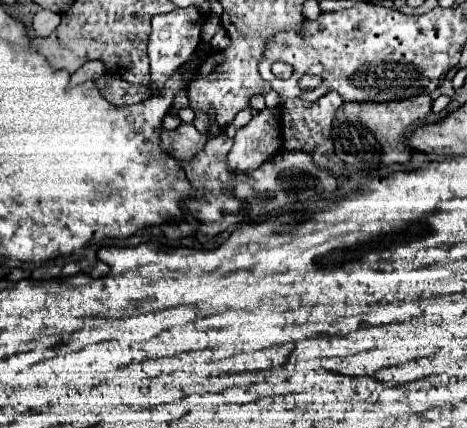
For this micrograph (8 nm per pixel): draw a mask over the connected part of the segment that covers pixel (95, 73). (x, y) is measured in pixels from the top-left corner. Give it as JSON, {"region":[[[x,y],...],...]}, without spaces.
{"region":[[[95,60],[95,62],[87,62],[83,68],[79,68],[73,76],[71,76],[71,84],[81,84],[85,80],[99,80],[105,74],[105,66],[103,62]]]}

